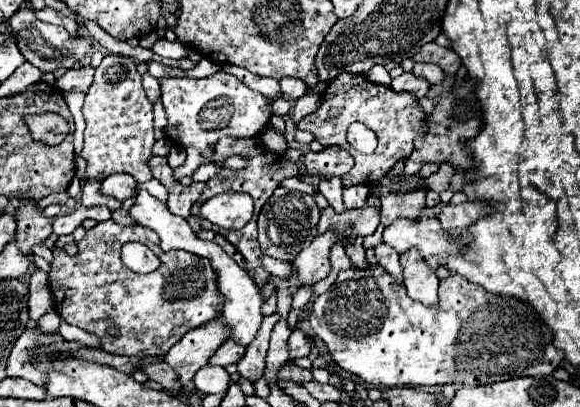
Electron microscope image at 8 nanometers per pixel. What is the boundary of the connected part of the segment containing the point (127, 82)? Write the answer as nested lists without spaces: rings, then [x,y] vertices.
[[[107,55],[103,59],[103,63],[97,67],[93,85],[85,95],[83,115],[87,129],[81,157],[87,161],[87,179],[97,177],[99,173],[127,173],[135,177],[137,183],[153,179],[147,165],[155,143],[153,105],[141,85],[141,75],[137,73],[135,59],[123,55]]]

